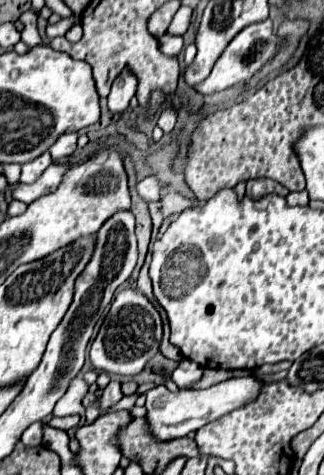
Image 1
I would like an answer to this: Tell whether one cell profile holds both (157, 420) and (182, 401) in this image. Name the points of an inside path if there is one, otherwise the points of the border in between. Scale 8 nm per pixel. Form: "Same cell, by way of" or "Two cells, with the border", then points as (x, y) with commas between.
Same cell, by way of (169, 410)

